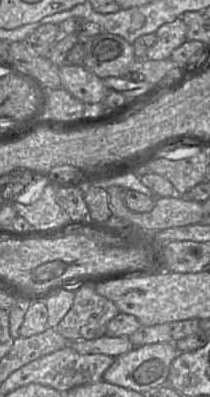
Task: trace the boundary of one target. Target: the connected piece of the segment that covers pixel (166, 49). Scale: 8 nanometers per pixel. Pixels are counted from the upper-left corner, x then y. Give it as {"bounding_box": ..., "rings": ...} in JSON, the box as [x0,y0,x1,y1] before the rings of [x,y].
{"bounding_box":[146,18,187,60],"rings":[[[182,18],[162,25],[156,32],[156,43],[146,53],[147,60],[170,59],[173,50],[187,41],[187,25]]]}

